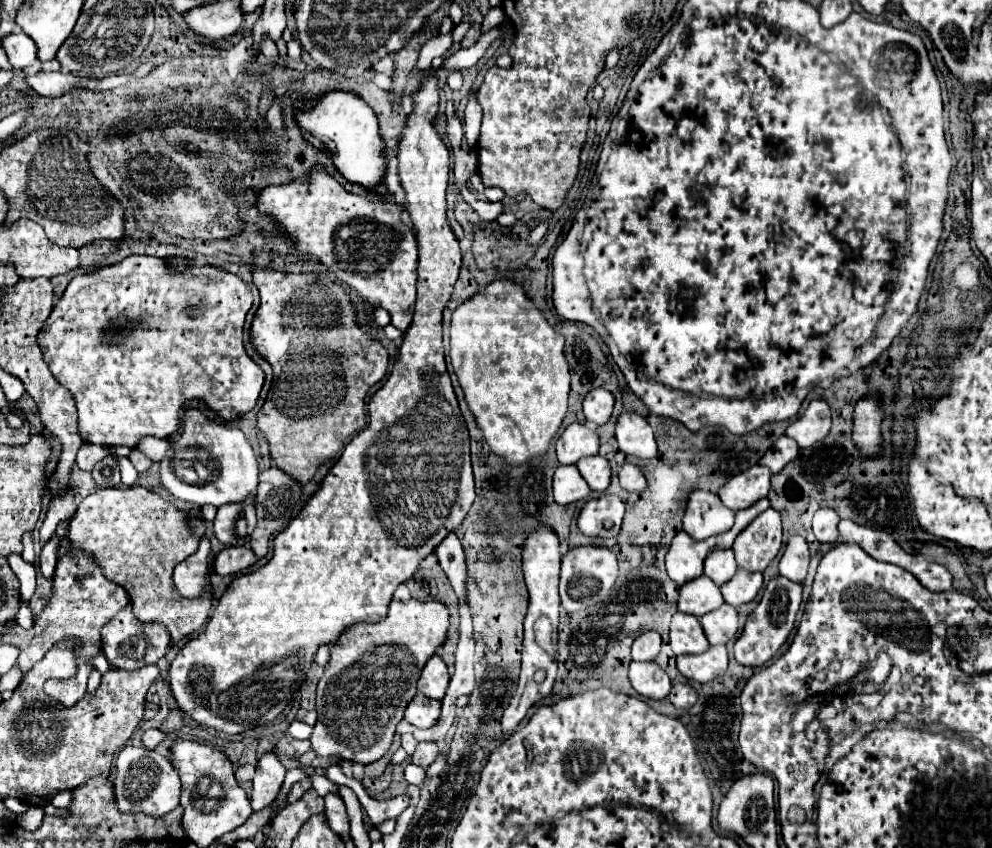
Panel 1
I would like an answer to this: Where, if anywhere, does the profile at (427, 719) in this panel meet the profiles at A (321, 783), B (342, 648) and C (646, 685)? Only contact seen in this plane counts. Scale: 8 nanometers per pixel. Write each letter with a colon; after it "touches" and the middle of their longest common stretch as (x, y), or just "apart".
A: apart
B: touches (408, 704)
C: apart

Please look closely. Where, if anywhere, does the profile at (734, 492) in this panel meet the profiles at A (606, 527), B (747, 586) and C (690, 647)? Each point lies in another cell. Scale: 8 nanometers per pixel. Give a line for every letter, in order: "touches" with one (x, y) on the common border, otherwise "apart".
A: apart
B: apart
C: apart

